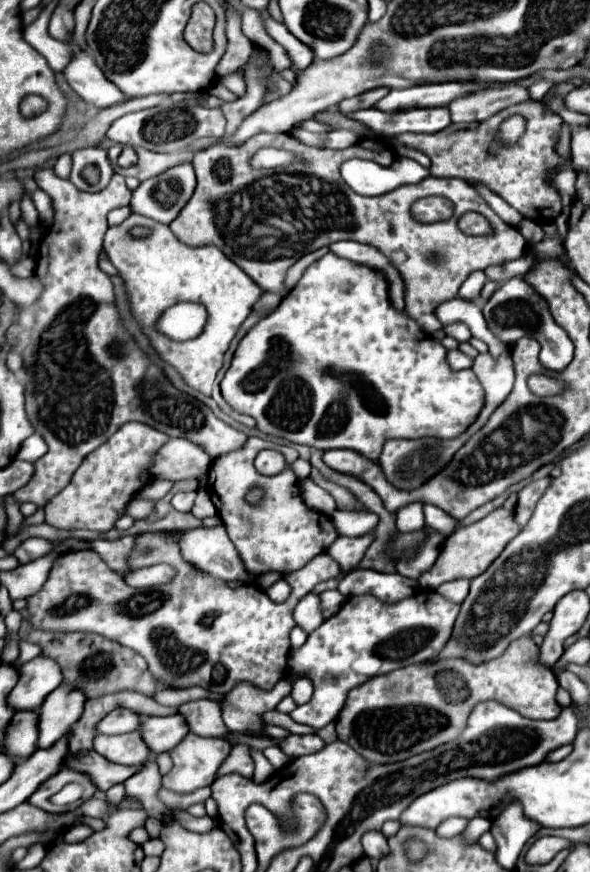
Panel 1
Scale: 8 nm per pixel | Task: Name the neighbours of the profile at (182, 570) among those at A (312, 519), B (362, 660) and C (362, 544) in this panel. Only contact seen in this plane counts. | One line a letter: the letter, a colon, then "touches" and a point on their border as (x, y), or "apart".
A: touches (305, 563)
B: touches (287, 661)
C: touches (334, 560)

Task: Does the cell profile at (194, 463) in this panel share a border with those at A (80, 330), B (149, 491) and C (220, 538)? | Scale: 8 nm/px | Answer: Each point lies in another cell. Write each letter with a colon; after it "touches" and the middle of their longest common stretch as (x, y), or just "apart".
A: touches (194, 443)
B: touches (162, 479)
C: apart

